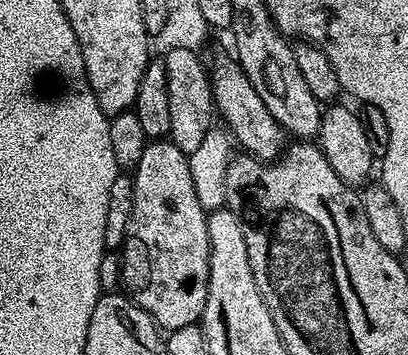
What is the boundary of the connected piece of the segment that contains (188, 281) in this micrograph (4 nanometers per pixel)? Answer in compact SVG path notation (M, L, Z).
M168 138L149 141L131 174L133 204L125 243L119 248L120 282L129 298L157 322L158 328L170 332L183 325L197 323L205 308L209 288L209 220L206 204L199 201L197 186L195 181L191 181L189 156Z

